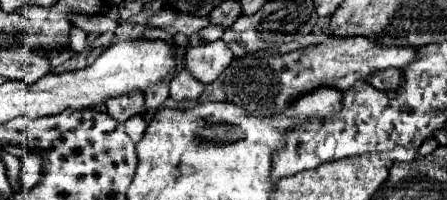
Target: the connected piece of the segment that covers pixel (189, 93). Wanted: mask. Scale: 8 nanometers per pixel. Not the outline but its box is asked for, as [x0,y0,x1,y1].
[170,70,204,102]

